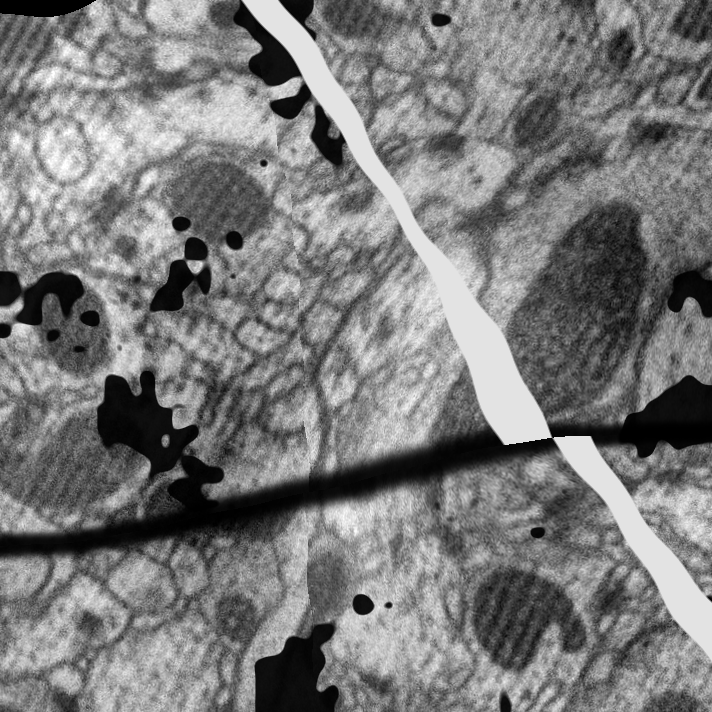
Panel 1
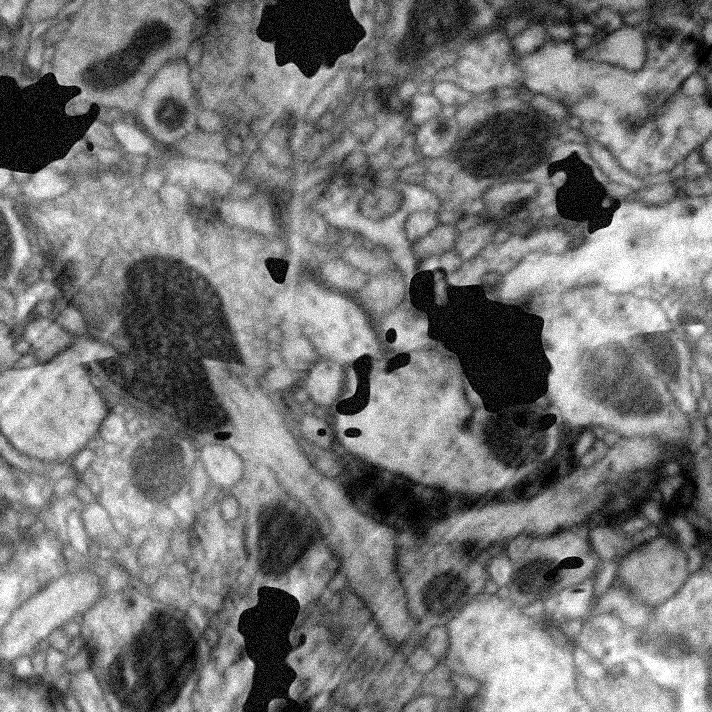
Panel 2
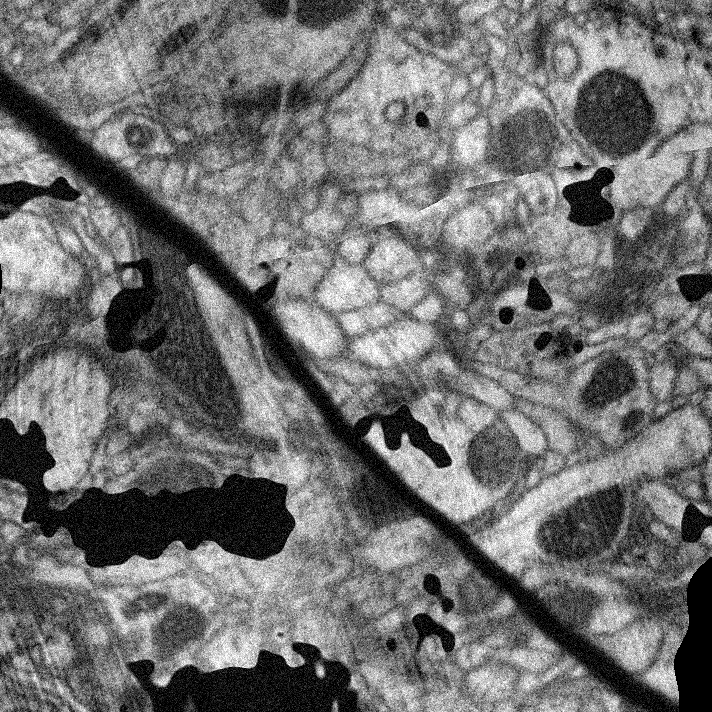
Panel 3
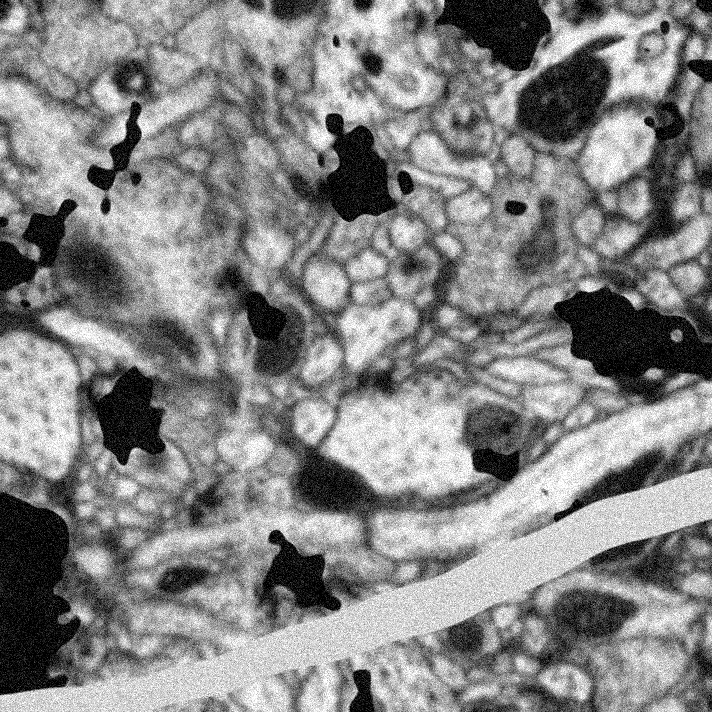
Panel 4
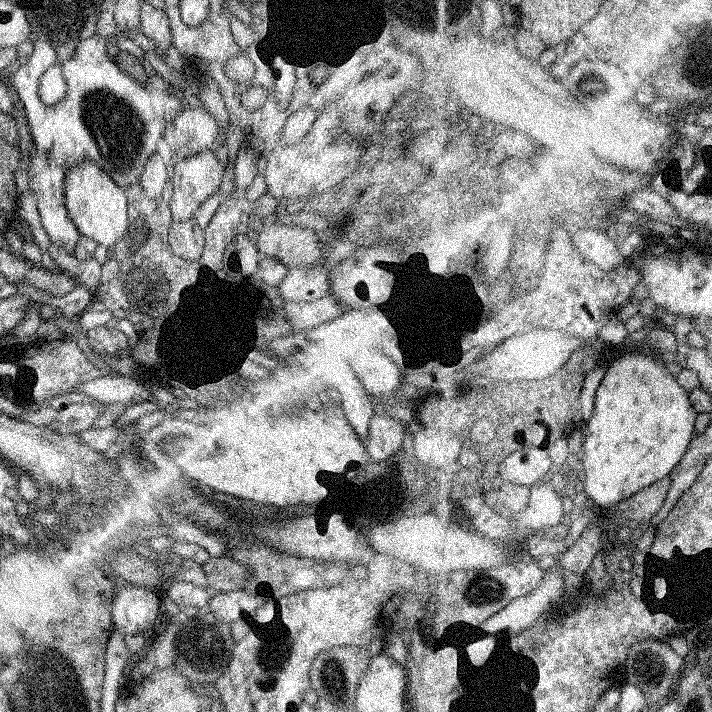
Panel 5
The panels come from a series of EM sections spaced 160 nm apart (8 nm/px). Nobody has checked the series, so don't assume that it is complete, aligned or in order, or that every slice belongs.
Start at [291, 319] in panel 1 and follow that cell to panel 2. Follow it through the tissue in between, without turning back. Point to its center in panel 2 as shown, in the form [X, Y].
[442, 239]

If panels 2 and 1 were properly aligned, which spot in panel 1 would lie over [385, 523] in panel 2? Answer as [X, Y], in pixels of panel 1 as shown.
[284, 523]

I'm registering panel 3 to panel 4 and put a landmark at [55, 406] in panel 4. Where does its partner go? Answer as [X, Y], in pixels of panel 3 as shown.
[67, 445]

